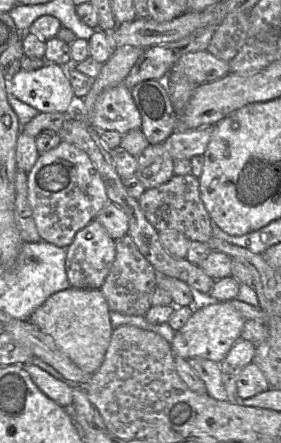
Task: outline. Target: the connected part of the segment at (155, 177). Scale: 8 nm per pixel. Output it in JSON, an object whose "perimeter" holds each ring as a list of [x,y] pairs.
{"perimeter":[[[149,144],[137,161],[135,176],[146,190],[160,186],[174,176],[174,159],[162,144]]]}

